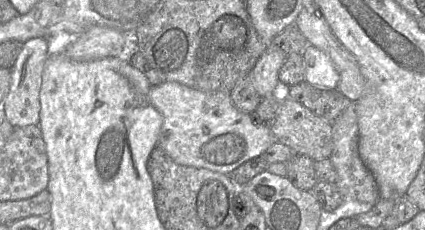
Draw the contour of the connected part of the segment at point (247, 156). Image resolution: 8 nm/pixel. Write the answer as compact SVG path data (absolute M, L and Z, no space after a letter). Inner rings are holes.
M165 81L150 88L149 100L163 117L158 144L177 164L205 168L223 174L231 174L238 166L260 157L276 139L270 124L256 122L251 114L238 110L224 91L200 91L174 81Z

